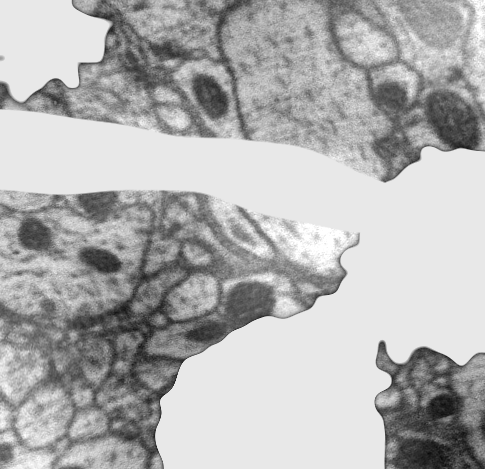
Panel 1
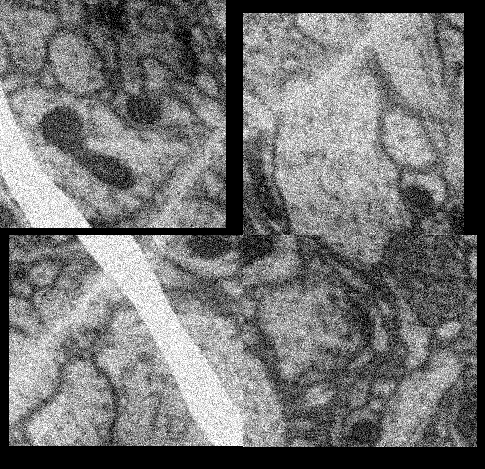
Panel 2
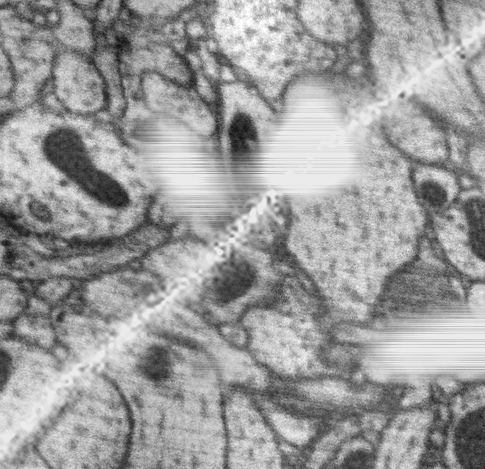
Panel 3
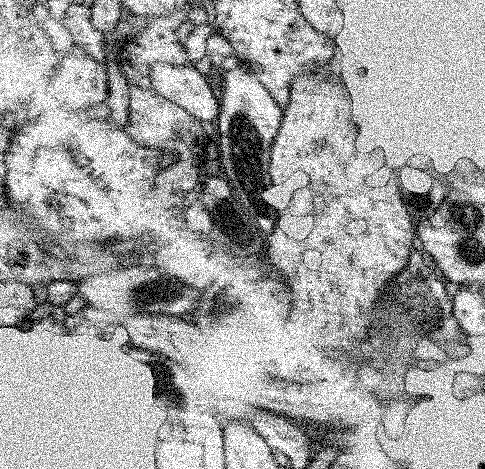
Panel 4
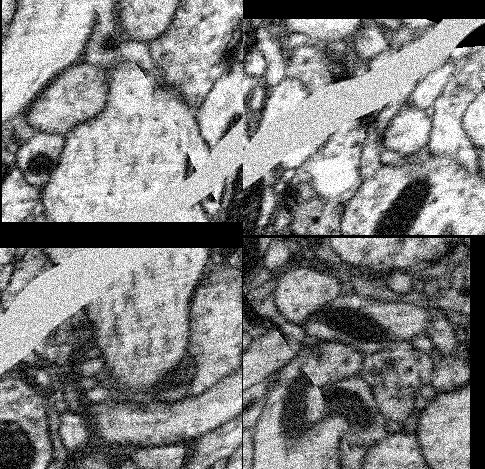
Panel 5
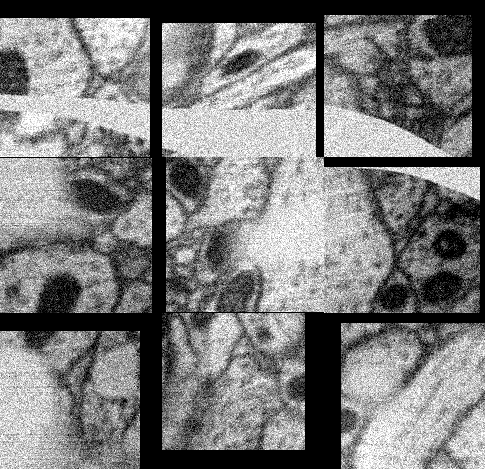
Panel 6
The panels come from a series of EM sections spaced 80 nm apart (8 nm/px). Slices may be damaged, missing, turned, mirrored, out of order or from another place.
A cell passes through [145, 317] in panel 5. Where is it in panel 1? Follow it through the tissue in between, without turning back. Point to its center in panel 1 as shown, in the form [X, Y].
[315, 113]

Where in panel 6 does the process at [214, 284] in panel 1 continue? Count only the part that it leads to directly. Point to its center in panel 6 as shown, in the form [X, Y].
[146, 223]

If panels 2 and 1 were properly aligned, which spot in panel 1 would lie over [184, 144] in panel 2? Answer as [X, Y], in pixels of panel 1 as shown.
[151, 214]

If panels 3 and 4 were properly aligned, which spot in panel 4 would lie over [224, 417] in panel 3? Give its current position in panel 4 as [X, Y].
[222, 430]

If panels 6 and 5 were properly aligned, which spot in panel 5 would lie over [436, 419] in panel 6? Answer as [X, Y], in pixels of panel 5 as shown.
[12, 63]

